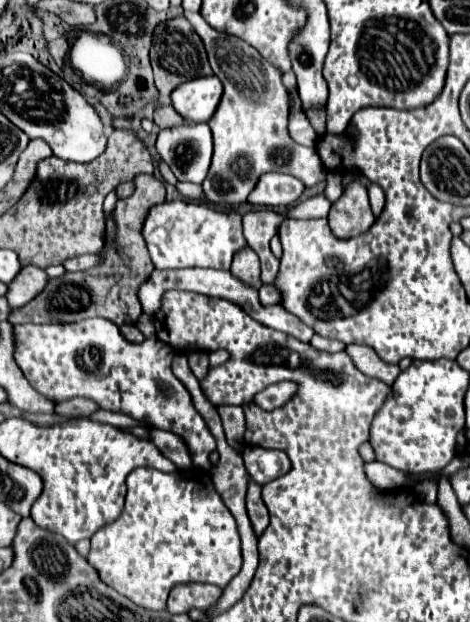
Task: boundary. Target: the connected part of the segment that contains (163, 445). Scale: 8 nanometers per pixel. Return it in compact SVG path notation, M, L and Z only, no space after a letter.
M152 429L148 439L160 449L160 453L164 457L168 457L180 469L190 469L192 467L192 459L190 459L188 447L178 435L172 435L170 431L162 431L162 429Z

